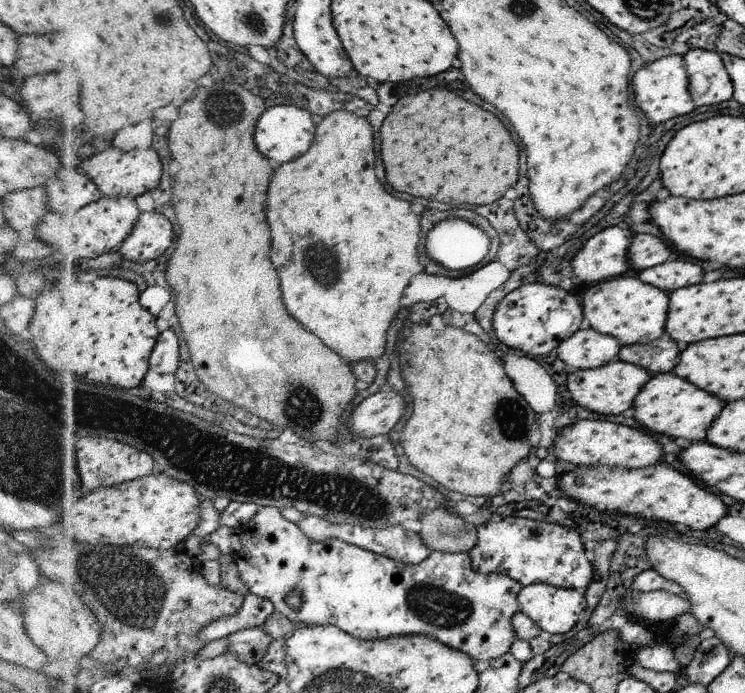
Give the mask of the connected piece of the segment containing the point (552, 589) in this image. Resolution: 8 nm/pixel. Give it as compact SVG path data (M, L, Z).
M534 583L519 593L519 611L549 635L568 632L586 606L578 589L565 589L546 583Z

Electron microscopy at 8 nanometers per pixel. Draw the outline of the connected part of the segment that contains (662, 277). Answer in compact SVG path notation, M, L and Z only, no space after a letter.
M674 257L662 264L637 273L640 280L660 290L674 292L676 289L702 283L702 267L690 260L678 260Z

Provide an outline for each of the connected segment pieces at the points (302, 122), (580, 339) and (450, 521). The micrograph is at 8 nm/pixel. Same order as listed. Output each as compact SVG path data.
M296 105L269 108L260 119L256 136L258 136L259 149L268 158L278 160L282 165L286 165L304 156L312 148L315 140L312 114Z
M592 327L579 330L564 340L555 350L555 356L567 366L570 373L577 370L595 369L616 360L621 342L612 335L605 335Z
M441 505L422 518L420 536L431 552L468 553L479 541L477 526L466 522L456 512L450 513Z

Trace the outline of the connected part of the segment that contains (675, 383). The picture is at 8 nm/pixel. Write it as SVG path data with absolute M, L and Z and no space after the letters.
M660 373L652 376L644 389L636 396L634 418L642 428L658 436L669 436L670 439L687 438L704 441L716 418L724 410L725 402L708 391L681 379L674 373Z

